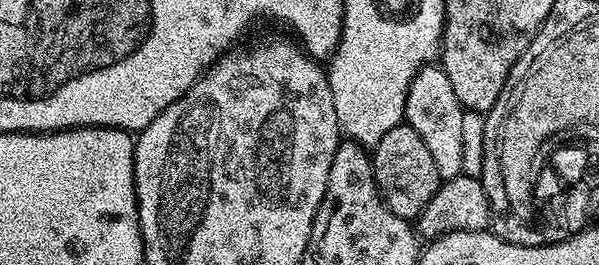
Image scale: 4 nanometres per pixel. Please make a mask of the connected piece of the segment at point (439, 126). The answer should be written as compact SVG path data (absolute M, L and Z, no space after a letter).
M425 65L411 81L409 92L405 95L405 118L419 137L427 144L431 158L435 160L435 169L439 169L442 181L454 179L463 173L463 117L465 108L459 97L455 97L455 89L451 89L451 81L447 81L447 73L440 66Z

